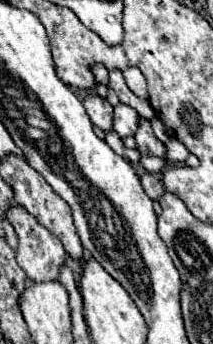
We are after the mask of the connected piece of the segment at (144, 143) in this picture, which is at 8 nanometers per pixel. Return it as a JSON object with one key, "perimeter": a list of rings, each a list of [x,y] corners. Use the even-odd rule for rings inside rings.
{"perimeter":[[[147,119],[139,121],[139,131],[135,139],[137,139],[137,149],[141,155],[155,155],[155,157],[165,159],[165,145],[153,135],[153,129]]]}

